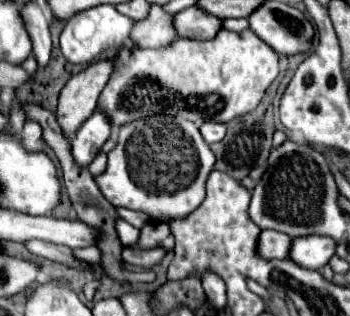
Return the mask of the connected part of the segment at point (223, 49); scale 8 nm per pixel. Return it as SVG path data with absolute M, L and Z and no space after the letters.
M221 28L211 40L177 38L163 48L129 48L129 56L117 56L113 60L113 72L109 84L99 96L101 110L109 116L113 128L121 128L133 120L149 118L153 114L179 116L201 126L203 122L229 122L259 106L265 90L279 74L279 54L269 48L249 28L243 32L231 32Z

